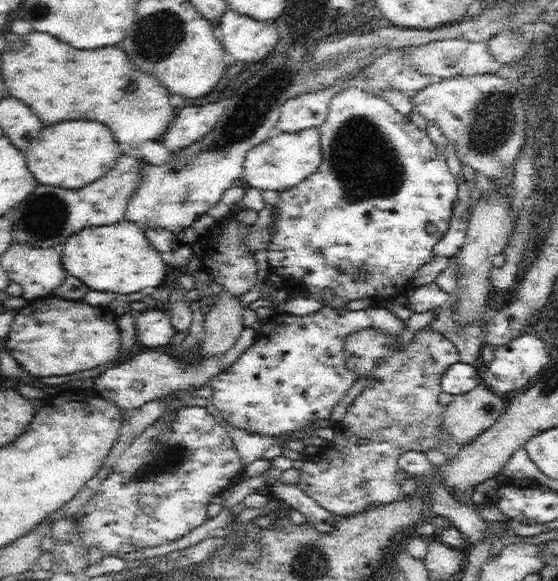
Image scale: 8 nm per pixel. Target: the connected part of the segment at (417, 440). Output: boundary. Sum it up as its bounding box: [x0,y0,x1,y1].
[299,331,459,516]

